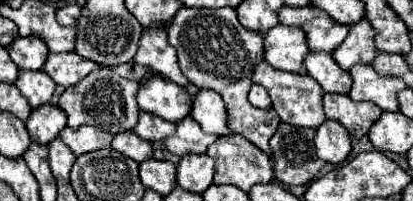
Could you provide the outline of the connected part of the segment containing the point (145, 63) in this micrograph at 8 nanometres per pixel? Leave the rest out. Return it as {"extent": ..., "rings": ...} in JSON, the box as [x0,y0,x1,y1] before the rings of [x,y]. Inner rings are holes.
{"extent":[135,29,189,87],"rings":[[[145,29],[139,49],[135,55],[135,63],[141,67],[151,69],[151,73],[161,75],[181,87],[187,87],[189,81],[179,69],[177,63],[177,53],[175,49],[167,43],[167,31],[151,31]]]}

